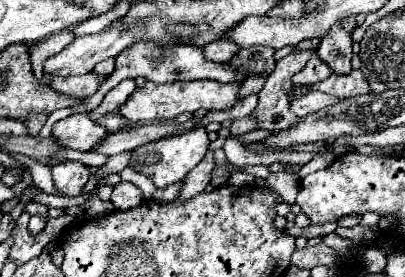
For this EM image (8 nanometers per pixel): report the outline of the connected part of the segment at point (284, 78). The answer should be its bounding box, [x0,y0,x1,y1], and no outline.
[254,51,316,131]

